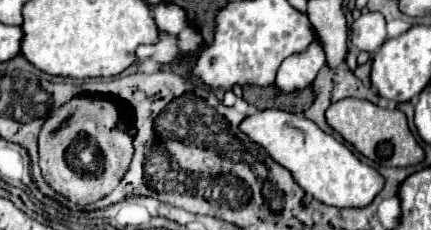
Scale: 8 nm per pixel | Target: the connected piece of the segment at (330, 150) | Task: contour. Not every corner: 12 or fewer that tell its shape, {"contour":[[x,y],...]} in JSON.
{"contour":[[263,110],[241,130],[307,194],[365,208],[373,166],[303,114]]}

